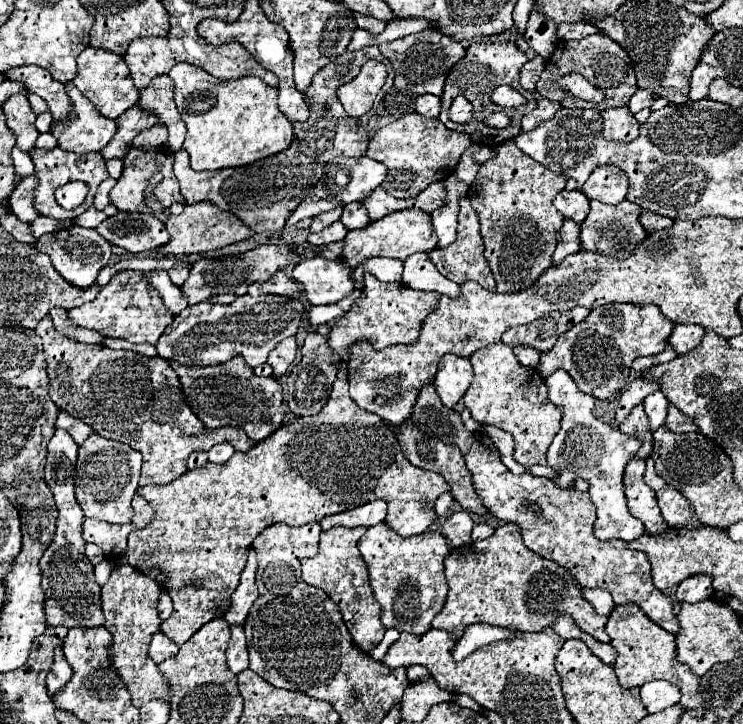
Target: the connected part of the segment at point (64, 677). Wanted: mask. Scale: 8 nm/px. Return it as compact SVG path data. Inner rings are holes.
M57 647L54 651L54 663L51 667L50 677L46 677L46 687L48 687L48 695L54 697L58 693L58 689L62 689L72 677L72 667L66 663L62 647Z

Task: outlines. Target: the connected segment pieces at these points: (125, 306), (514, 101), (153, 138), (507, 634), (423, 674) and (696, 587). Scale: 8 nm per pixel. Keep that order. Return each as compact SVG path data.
M120 271L104 285L92 303L84 303L68 311L74 325L100 331L104 337L122 337L132 343L158 343L162 331L172 323L172 315L164 309L156 289L142 279L138 271Z
M502 85L498 89L492 91L492 97L490 97L496 105L504 105L504 107L522 107L526 105L526 99L524 95L520 95L516 89L512 89L510 85Z
M154 125L152 129L142 131L134 143L134 147L144 147L144 149L164 149L166 147L166 129L162 125Z
M470 625L460 641L456 641L452 649L454 661L464 661L472 651L476 651L482 645L494 643L494 641L508 641L516 635L516 629L506 627L490 627L490 625Z
M412 665L412 667L408 667L408 679L410 681L424 681L428 677L430 677L428 667L424 667L424 665Z
M690 577L682 581L676 589L678 603L698 603L704 599L710 599L714 595L714 589L710 585L710 577Z

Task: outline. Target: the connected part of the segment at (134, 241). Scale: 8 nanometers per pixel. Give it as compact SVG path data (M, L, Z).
M118 211L114 217L110 217L110 225L100 225L96 227L96 231L106 239L110 241L112 245L120 245L124 247L126 251L130 253L142 253L142 251L152 251L160 245L164 245L170 235L164 227L162 221L158 221L154 215L150 213L144 213L144 215L138 215L138 213L126 213L126 211Z

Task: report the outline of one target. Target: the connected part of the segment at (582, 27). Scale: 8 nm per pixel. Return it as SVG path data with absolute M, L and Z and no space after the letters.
M578 21L578 23L560 23L558 25L558 37L560 39L582 39L586 35L598 33L600 29L596 29L596 25L590 25L586 21Z

